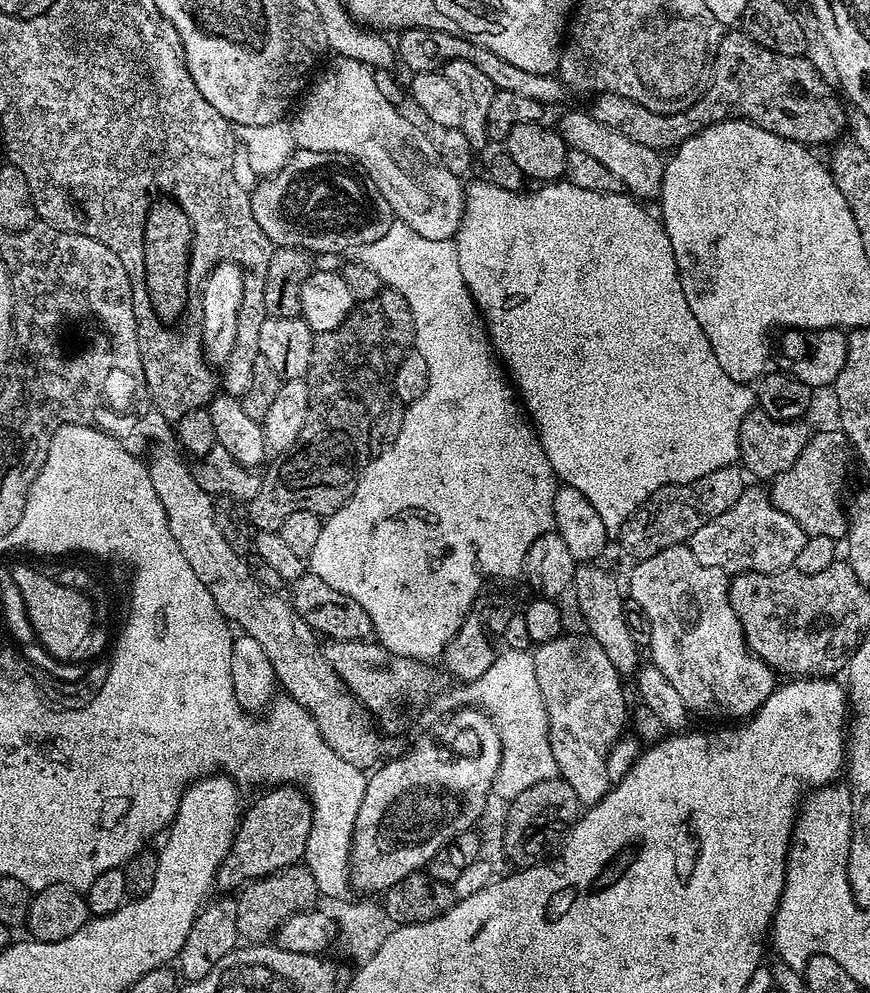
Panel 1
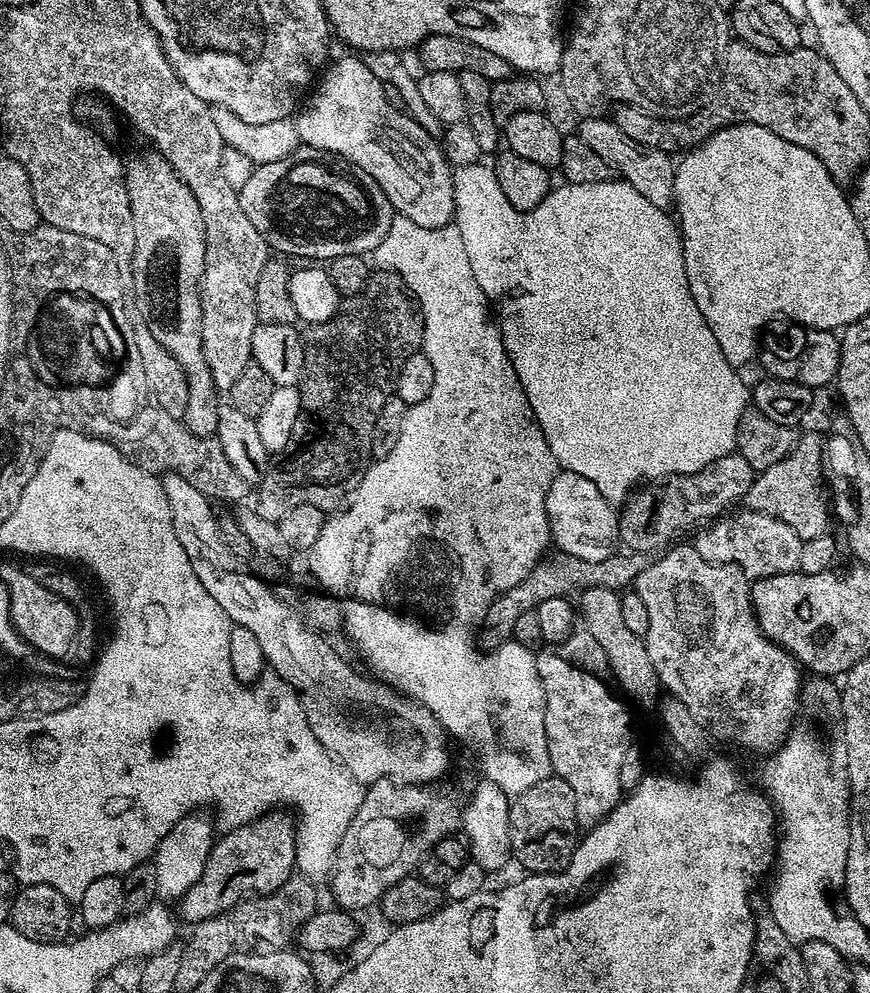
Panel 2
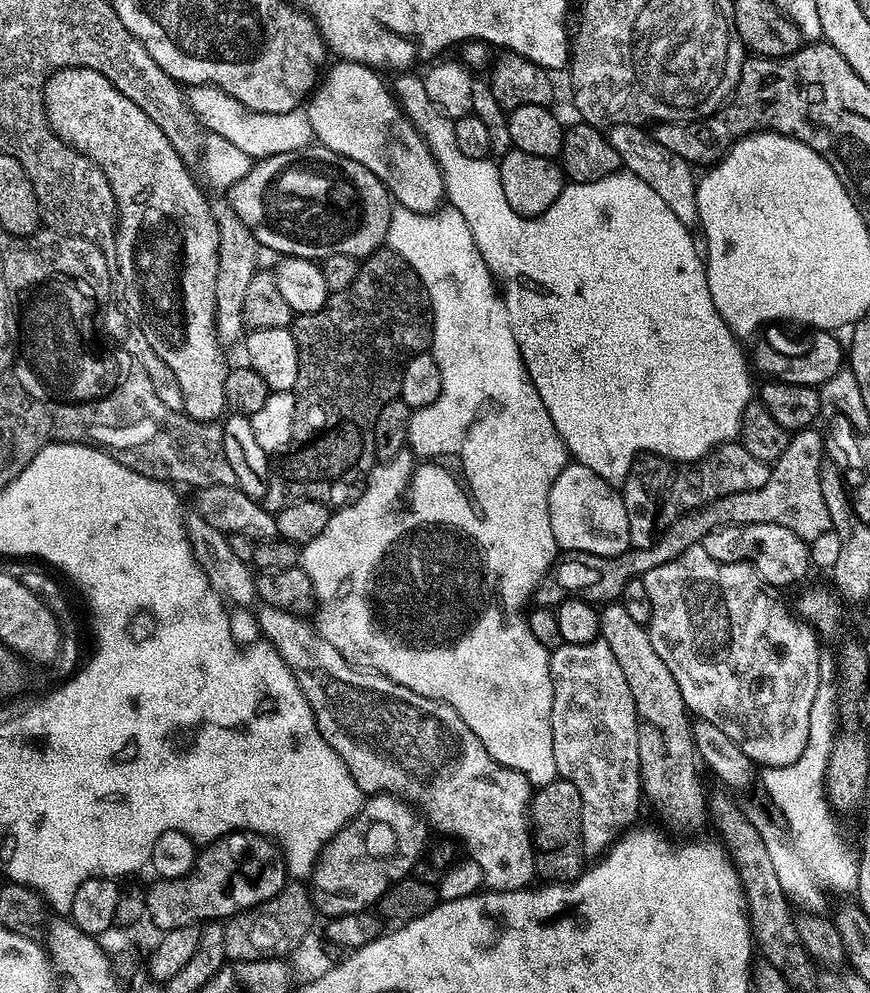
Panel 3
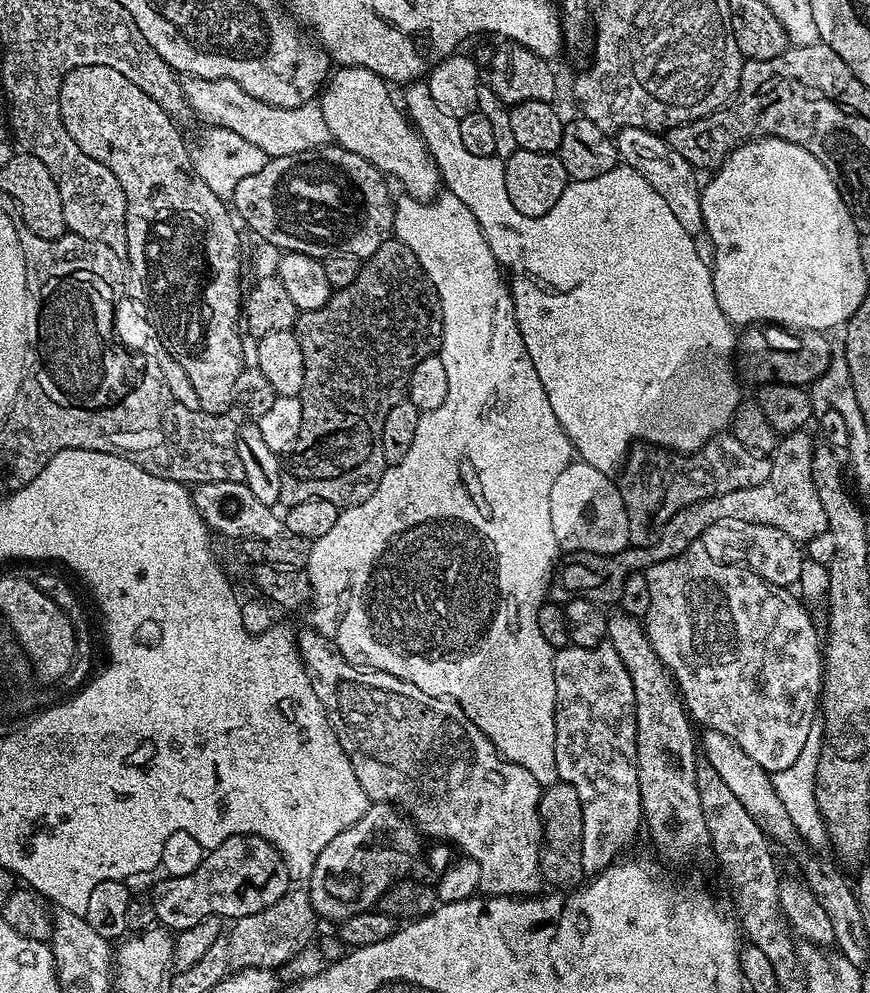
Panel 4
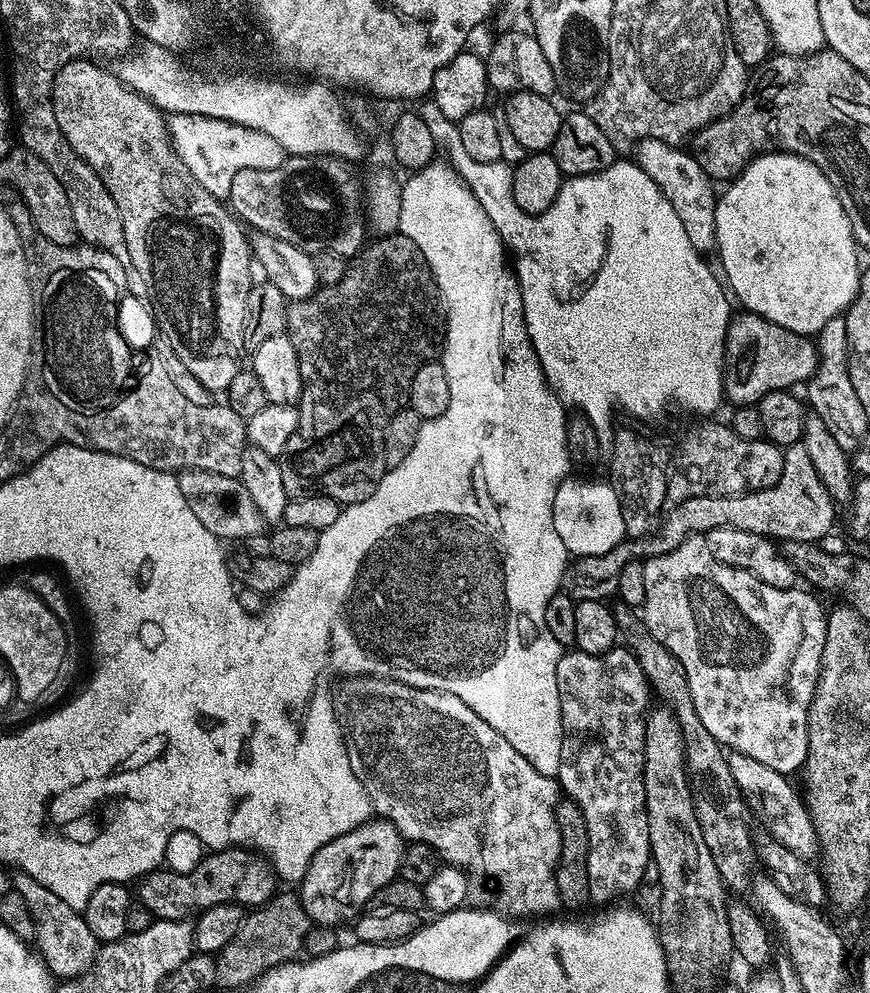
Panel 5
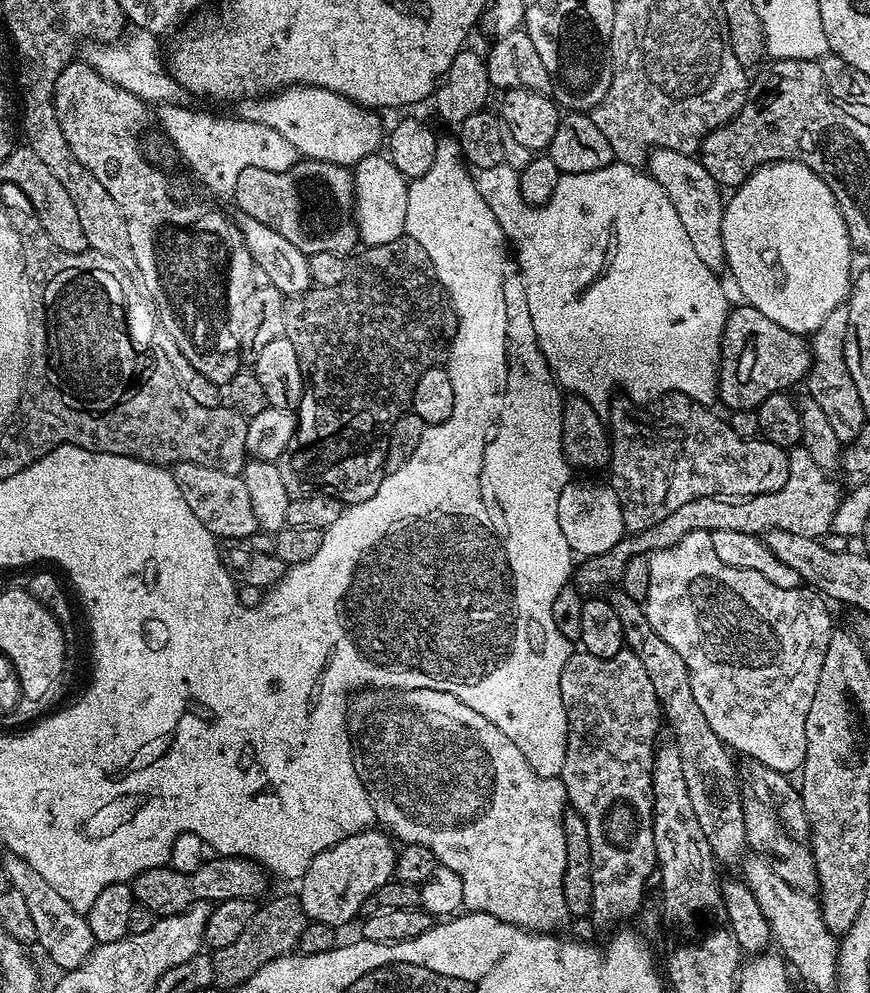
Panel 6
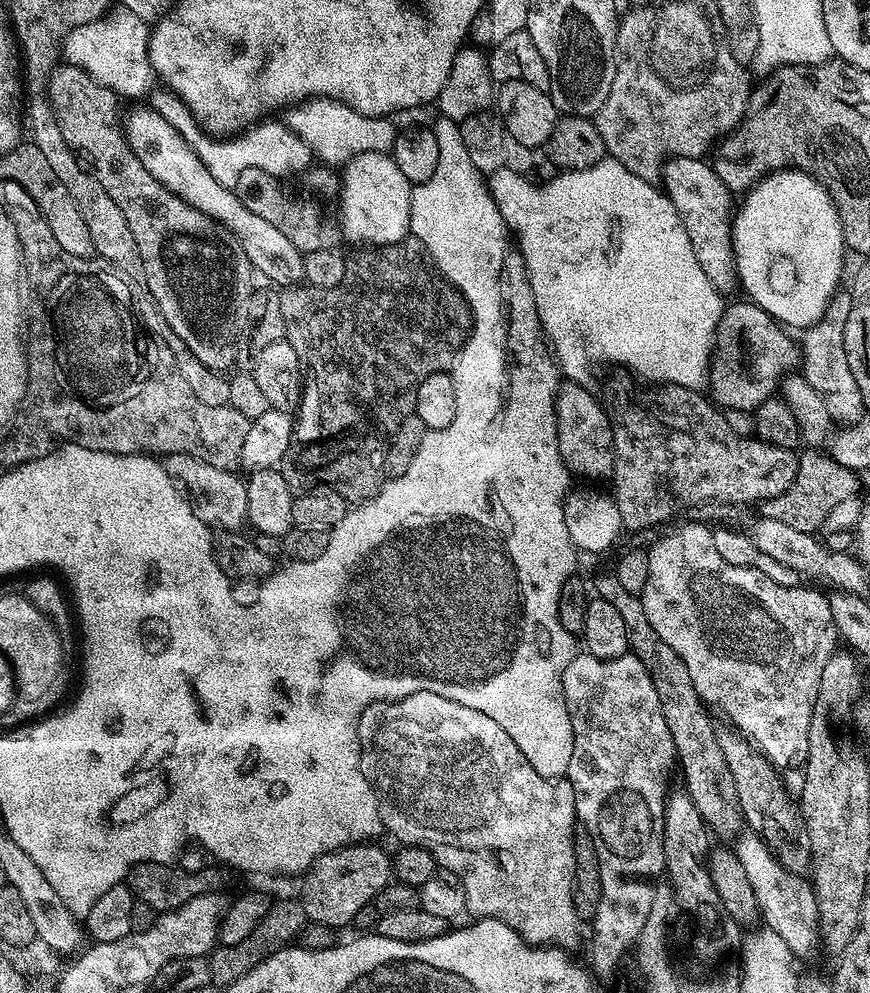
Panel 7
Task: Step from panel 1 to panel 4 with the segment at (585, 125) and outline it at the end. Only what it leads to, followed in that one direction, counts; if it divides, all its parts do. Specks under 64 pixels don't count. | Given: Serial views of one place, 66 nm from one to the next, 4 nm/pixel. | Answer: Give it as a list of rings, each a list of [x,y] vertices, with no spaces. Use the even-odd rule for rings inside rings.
[[[622,128],[615,133],[614,139],[621,161],[638,174],[642,174],[642,178],[646,178],[646,182],[650,182],[650,186],[654,186],[654,190],[662,194],[666,208],[674,213],[678,222],[682,222],[682,230],[686,230],[694,238],[699,237],[704,232],[704,219],[700,201],[702,184],[701,181],[696,181],[697,169],[693,168],[690,162],[686,162],[682,154],[677,154],[663,135],[648,132],[645,128]]]

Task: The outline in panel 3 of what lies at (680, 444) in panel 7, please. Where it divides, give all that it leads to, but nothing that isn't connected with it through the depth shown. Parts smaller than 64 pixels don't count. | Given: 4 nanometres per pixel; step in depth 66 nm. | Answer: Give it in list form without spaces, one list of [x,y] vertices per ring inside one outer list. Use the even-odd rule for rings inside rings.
[[[739,442],[721,444],[701,460],[663,465],[665,468],[633,467],[622,482],[622,497],[629,519],[629,542],[633,548],[648,548],[679,516],[714,502],[724,495],[762,487],[769,474],[769,465],[754,458]]]

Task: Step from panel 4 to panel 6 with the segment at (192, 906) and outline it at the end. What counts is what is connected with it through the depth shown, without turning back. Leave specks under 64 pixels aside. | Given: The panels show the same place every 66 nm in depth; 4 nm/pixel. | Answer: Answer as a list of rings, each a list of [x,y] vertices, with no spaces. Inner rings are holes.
[[[220,856],[205,859],[202,866],[193,872],[179,872],[171,866],[151,868],[131,880],[135,903],[150,906],[157,918],[173,916],[195,904],[221,900],[250,900],[260,898],[269,877],[265,869],[243,856]],[[216,859],[216,860],[212,860]],[[265,876],[265,877],[264,877]]]

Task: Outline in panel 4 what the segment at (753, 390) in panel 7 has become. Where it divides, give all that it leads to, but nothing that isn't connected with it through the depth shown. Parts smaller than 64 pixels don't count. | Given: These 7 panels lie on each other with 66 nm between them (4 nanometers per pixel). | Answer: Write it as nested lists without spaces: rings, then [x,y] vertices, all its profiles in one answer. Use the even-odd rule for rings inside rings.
[[[772,326],[745,327],[738,336],[739,371],[744,371],[750,379],[756,380],[757,385],[775,382],[811,386],[830,366],[834,345],[823,332],[805,331],[803,334],[793,335],[796,337],[792,340],[792,348],[788,348],[788,340],[783,334],[785,335],[783,331]]]

